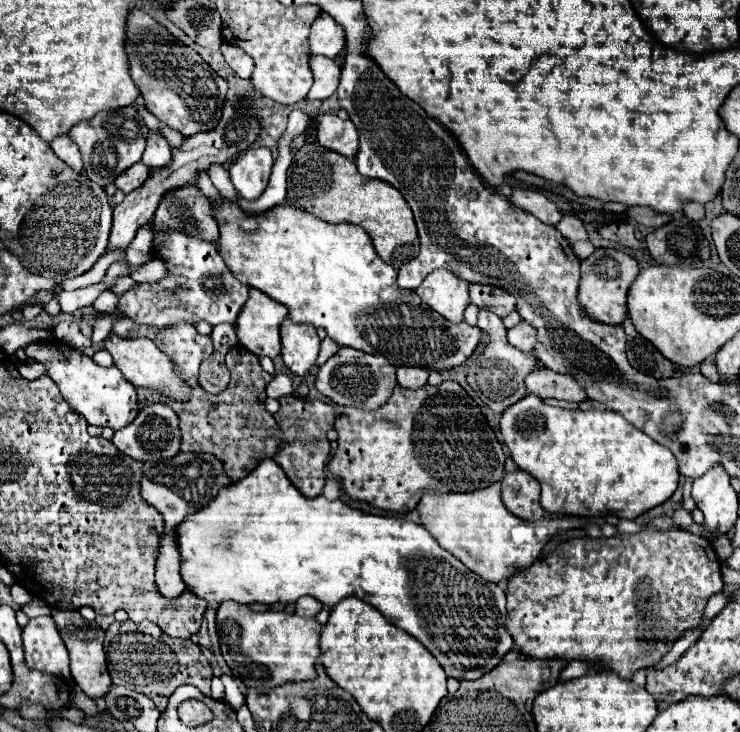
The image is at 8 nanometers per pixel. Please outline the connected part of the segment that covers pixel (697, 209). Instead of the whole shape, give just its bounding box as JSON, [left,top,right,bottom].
[682,203,704,221]

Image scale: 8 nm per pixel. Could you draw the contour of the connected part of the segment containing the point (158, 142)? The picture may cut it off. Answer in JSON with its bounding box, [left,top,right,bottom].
[142,131,170,169]

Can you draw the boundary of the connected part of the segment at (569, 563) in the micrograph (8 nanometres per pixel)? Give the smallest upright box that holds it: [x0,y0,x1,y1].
[506,527,722,679]

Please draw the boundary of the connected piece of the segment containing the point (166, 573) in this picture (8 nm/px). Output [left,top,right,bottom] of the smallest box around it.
[156,531,186,599]

